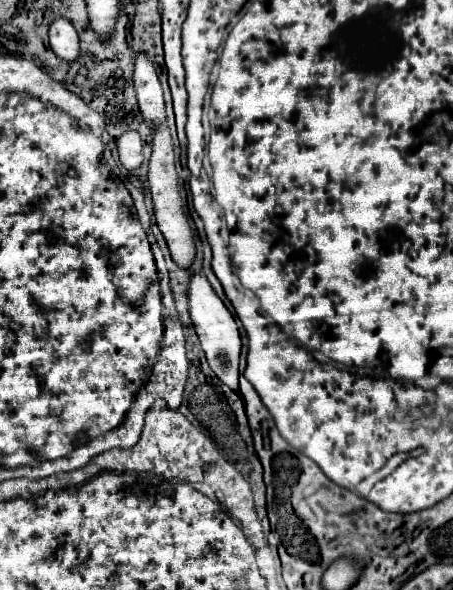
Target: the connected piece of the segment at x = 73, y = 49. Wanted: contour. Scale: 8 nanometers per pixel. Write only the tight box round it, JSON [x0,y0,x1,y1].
[49,18,79,62]

